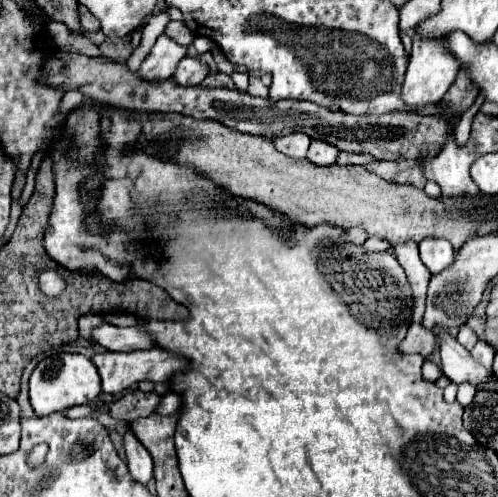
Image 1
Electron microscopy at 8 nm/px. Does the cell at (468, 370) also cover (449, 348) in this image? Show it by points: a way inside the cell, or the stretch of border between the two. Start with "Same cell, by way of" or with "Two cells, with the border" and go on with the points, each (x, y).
Same cell, by way of (457, 360)

